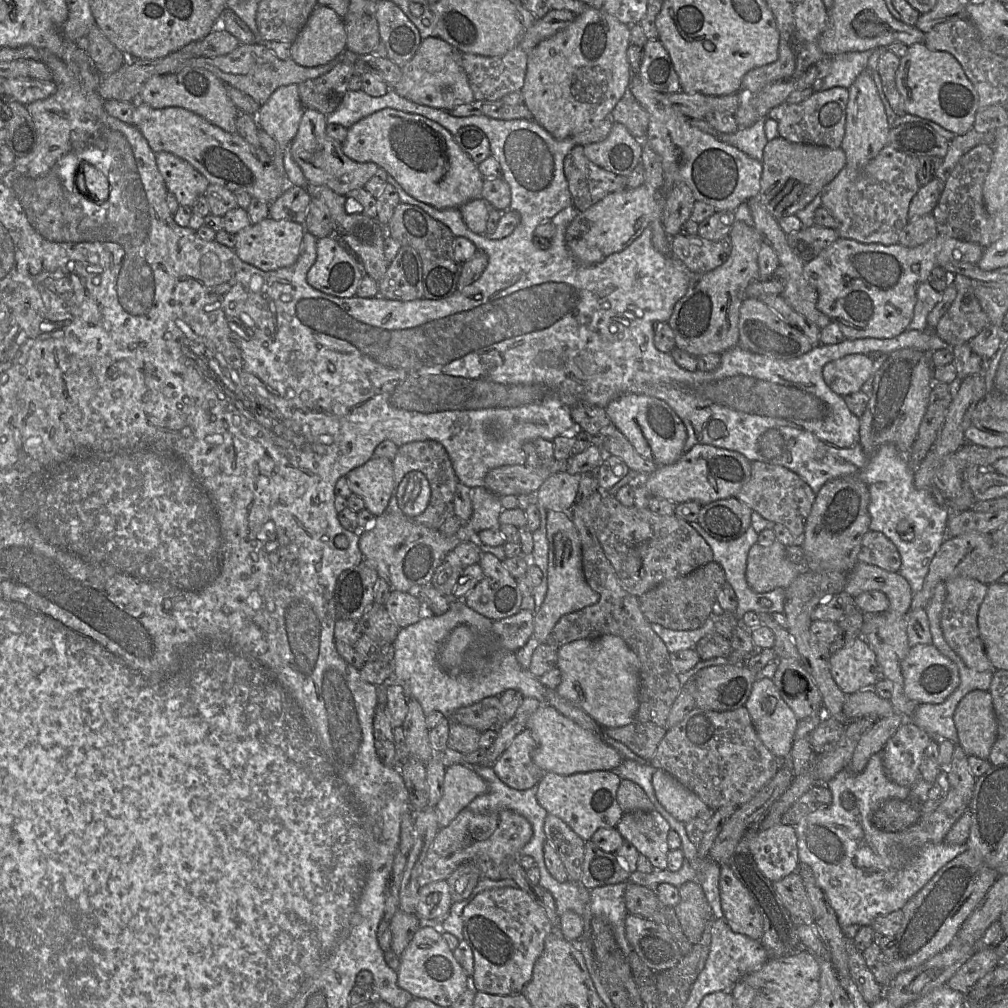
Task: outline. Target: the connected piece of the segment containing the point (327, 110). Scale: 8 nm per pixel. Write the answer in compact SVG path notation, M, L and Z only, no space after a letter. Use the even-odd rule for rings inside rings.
M338 62L327 73L299 83L303 107L317 110L325 116L334 112L349 90L349 80L354 74L353 64Z

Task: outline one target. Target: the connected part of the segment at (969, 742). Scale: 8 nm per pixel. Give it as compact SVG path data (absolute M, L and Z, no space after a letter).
M973 690L958 703L954 723L967 756L989 759L997 737L997 720L989 691Z

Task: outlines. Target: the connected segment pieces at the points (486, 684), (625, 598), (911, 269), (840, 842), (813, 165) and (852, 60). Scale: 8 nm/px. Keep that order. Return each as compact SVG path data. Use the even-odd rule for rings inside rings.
M451 600L450 608L444 614L424 614L418 622L399 630L393 642L394 658L391 661L389 682L400 685L407 697L416 699L425 714L439 711L446 718L459 708L477 703L486 697L500 696L508 689L518 690L524 698L535 698L546 704L547 692L551 689L545 687L529 670L534 651L540 644L545 644L534 636L516 652L493 653L491 658L486 658L487 665L480 675L449 673L439 665L439 649L455 627L467 625L480 634L489 634L493 624L492 620L471 609L463 600Z
M596 490L585 501L571 509L571 519L578 531L582 549L582 568L586 582L599 594L597 603L563 615L553 627L547 644L559 649L580 639L593 639L611 634L621 637L637 655L640 663L639 708L633 722L617 728L606 728L609 737L621 742L645 760L651 760L668 730L668 717L682 684L670 663L670 653L663 640L655 633L651 623L643 615L638 597L621 585L614 568L605 556L597 538L594 521L603 494Z
M937 233L937 236L916 247L865 244L839 238L822 250L817 257L804 264L804 275L818 294L817 308L830 320L836 322L848 340L875 338L891 339L908 329L917 302L917 287L928 282L931 271L940 265L966 262L977 265L985 248L977 243L965 242Z
M875 754L861 773L852 773L848 768L838 772L826 783L832 795L831 804L809 813L795 825L799 862L812 869L818 886L826 894L842 928L849 925L870 925L876 917L902 909L945 864L968 849L966 844L952 845L945 841L927 843L926 832L917 823L902 831L883 832L871 822L872 812L883 801L891 798L917 799L922 802L921 817L931 814L941 804L937 800L944 799L947 793L944 792L942 783L938 785L941 788L941 794L936 800L928 799L928 792L933 783L922 778L919 778L911 787L900 786L887 776L881 755Z
M777 137L768 141L763 151L759 201L776 219L795 215L805 208L822 189L846 166L846 155L841 149L797 144Z
M873 51L846 52L833 55L831 70L823 79L819 91L834 87L849 89L859 74L867 68L869 57Z

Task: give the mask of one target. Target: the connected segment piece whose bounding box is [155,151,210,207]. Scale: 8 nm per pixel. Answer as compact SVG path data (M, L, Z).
M162 151L156 153L155 156L158 170L164 179L168 192L176 197L180 205L192 207L197 198L204 195L206 188L210 184L209 181L190 163L172 153Z

